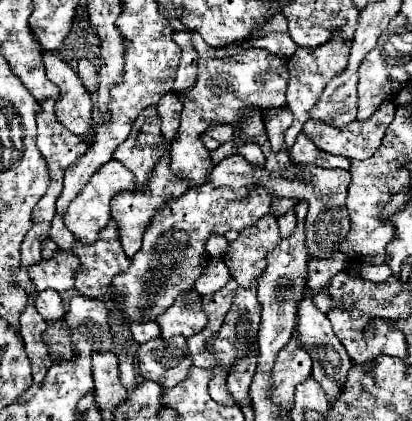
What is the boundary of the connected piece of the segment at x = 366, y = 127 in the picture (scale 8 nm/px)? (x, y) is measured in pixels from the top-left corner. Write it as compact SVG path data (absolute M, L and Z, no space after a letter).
M385 101L367 121L351 121L345 127L331 127L325 121L309 119L303 125L303 133L309 135L309 139L313 143L317 143L317 147L327 151L327 153L343 155L343 157L349 157L349 159L369 159L377 151L377 147L381 145L381 139L385 135L385 129L393 121L393 115L395 115L395 105L391 101Z

